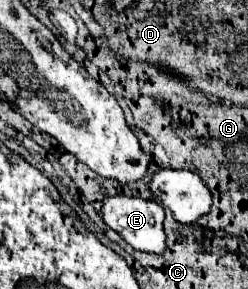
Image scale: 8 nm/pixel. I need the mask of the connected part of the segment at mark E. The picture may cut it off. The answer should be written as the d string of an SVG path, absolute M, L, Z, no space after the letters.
M108 196L102 200L102 218L104 222L116 230L134 250L144 250L144 252L164 252L166 236L162 230L162 220L164 220L164 208L156 204L154 200L144 200L144 198L128 198L128 196Z

